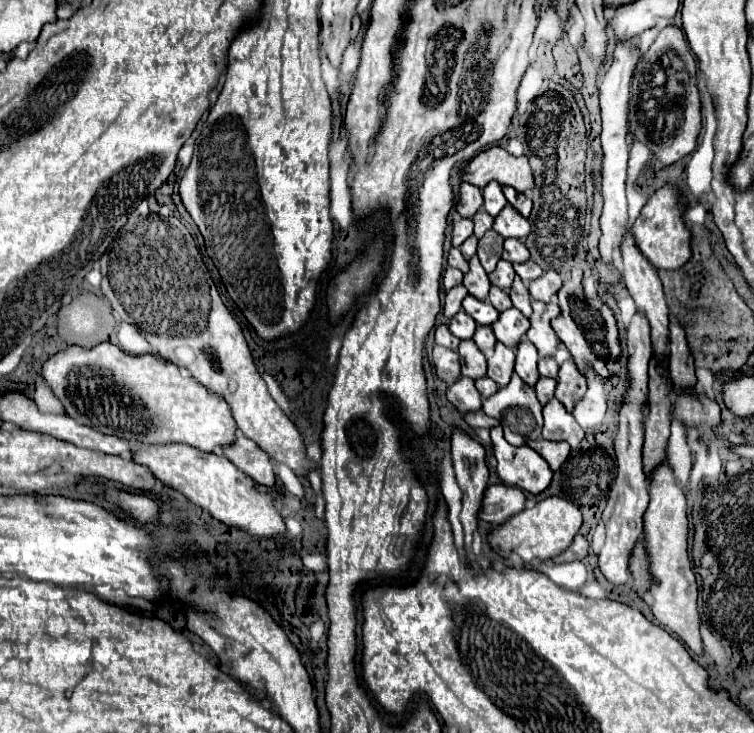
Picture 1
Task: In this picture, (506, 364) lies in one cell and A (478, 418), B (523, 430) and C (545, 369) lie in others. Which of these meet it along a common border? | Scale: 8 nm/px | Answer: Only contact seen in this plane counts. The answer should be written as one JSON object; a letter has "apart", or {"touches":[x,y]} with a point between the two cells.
{"A":"apart","B":{"touches":[509,381]},"C":"apart"}

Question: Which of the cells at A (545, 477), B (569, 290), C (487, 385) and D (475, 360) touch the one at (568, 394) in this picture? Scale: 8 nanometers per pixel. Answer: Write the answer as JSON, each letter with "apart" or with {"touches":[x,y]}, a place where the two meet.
{"A":"apart","B":{"touches":[576,366]},"C":"apart","D":"apart"}

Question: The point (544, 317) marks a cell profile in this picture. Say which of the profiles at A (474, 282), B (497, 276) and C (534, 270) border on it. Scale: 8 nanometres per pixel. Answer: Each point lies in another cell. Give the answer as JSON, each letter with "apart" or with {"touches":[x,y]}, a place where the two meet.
{"A":"apart","B":"apart","C":"apart"}

